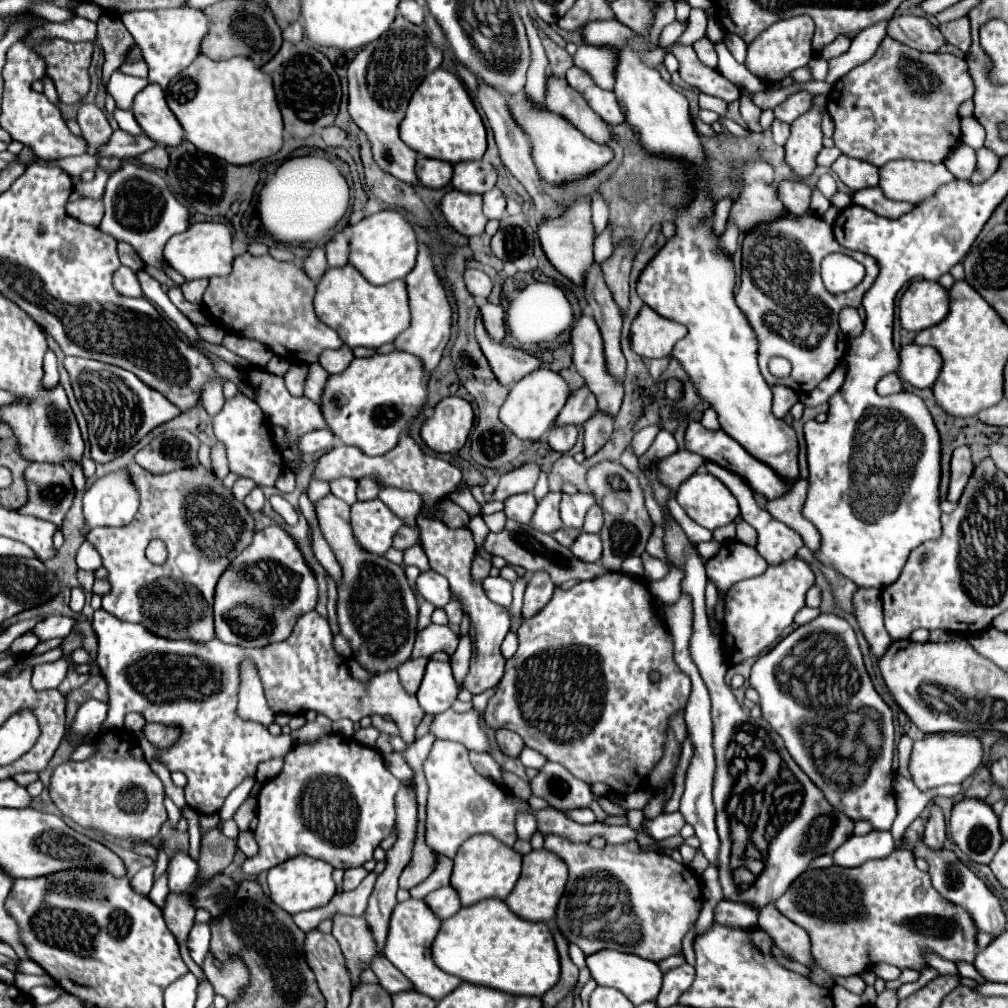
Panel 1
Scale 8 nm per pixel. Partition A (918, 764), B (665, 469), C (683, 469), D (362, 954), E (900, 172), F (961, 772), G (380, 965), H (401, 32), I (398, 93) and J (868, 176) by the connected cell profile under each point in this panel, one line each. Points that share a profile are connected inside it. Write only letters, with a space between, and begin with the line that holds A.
A F
B C
D
E
G
H I
J

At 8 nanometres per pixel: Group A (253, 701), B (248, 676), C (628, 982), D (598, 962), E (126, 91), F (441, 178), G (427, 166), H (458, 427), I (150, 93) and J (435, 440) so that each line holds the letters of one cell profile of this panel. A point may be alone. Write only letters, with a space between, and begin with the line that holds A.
A B
C D
E
F G
H J
I

